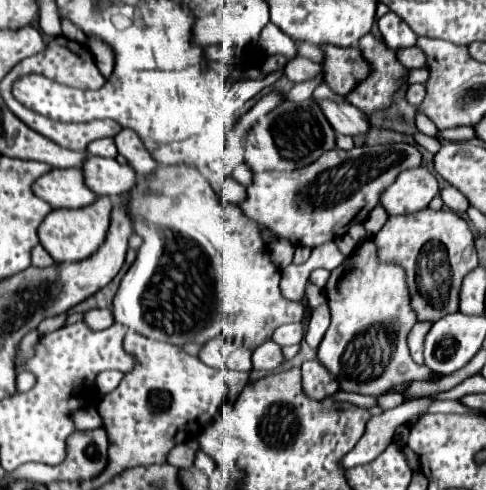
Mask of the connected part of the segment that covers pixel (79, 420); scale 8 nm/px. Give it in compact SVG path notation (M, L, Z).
M87 406L87 408L77 410L77 416L73 416L73 422L77 430L95 430L101 426L101 416L97 414L93 406Z

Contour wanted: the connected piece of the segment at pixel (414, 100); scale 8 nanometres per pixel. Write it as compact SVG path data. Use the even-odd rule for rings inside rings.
M411 84L409 90L407 90L407 98L411 104L421 104L423 98L425 98L425 86L423 84Z

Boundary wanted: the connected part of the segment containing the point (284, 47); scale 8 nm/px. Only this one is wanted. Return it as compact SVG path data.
M271 22L263 28L259 36L259 48L267 54L285 54L288 61L293 58L293 54L297 54L293 40L281 30L277 30Z

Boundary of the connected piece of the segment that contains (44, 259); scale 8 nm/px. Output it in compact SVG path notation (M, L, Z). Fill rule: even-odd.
M37 244L37 246L33 248L33 254L31 254L31 264L33 264L33 266L51 266L51 264L53 264L53 258Z

